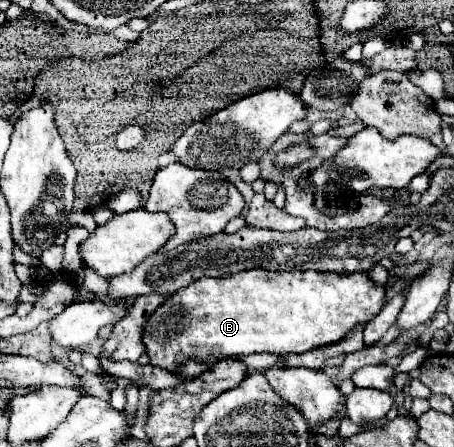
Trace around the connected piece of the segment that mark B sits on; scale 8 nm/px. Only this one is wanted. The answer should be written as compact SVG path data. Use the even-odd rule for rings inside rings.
M262 268L244 270L222 278L200 278L186 288L180 288L164 302L146 322L144 344L150 364L174 370L186 360L218 362L222 356L248 356L254 352L268 354L304 354L312 348L340 342L358 324L366 326L384 308L386 286L372 282L368 272L334 274L314 270L268 272Z

